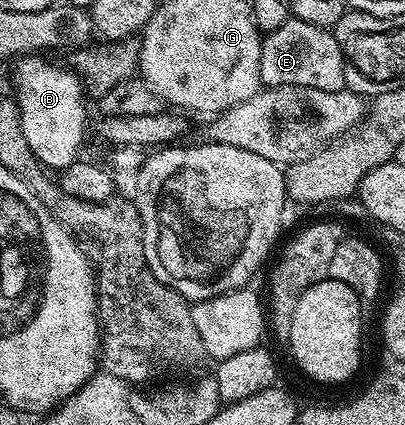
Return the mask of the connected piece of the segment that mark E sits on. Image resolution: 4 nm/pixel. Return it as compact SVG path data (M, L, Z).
M291 17L284 25L280 25L280 29L269 32L262 40L260 73L262 83L268 87L304 85L312 89L340 91L346 87L345 64L333 30L317 27L308 21Z

